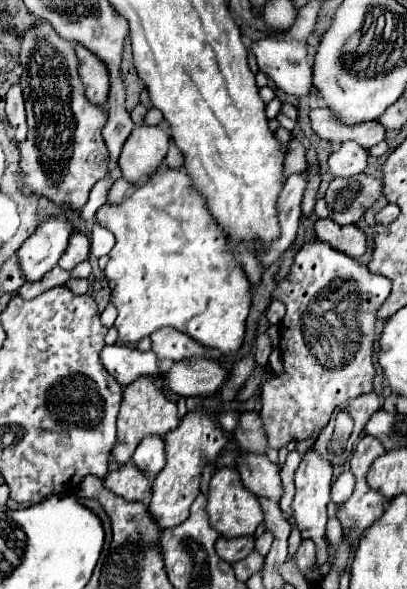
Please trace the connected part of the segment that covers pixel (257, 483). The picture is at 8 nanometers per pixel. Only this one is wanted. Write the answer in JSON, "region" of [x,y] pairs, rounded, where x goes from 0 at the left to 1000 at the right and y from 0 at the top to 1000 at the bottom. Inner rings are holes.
{"region":[[[592,769],[592,776],[577,783],[577,796],[587,800],[597,823],[617,837],[636,844],[661,844],[671,851],[686,851],[695,844],[686,796],[651,772]]]}

